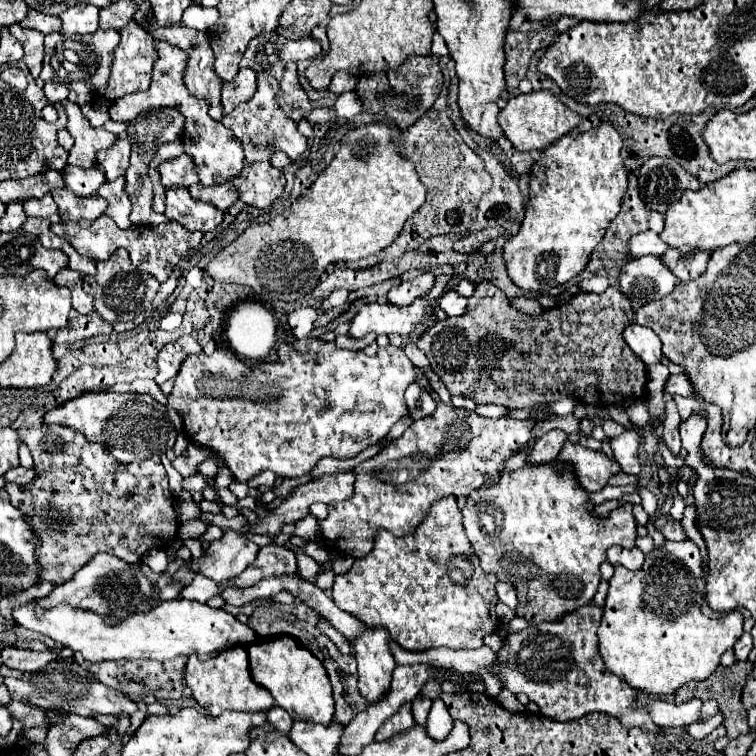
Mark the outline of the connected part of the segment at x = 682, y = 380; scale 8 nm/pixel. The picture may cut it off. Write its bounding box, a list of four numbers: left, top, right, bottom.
[666,374,696,396]

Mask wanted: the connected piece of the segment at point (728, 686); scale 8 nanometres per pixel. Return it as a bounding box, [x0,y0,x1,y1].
[674,660,754,738]

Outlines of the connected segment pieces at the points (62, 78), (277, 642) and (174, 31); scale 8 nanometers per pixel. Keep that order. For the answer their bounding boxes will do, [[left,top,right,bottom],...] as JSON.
[[40,30,120,106],[248,636,334,724],[146,10,222,120]]

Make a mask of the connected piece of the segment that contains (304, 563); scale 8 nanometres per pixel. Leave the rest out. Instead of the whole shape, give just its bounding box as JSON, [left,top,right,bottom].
[296,554,328,580]

